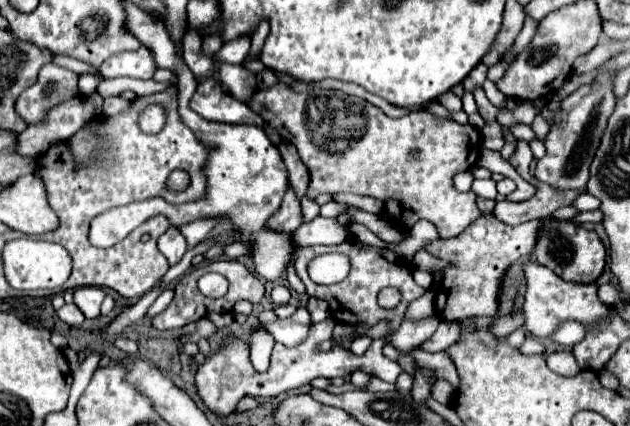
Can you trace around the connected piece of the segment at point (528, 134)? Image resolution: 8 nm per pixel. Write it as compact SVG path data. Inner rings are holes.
M517 124L517 126L513 126L511 130L513 130L513 136L515 136L517 140L525 140L525 142L531 142L531 140L535 140L535 138L537 138L531 126L523 126L523 124Z

